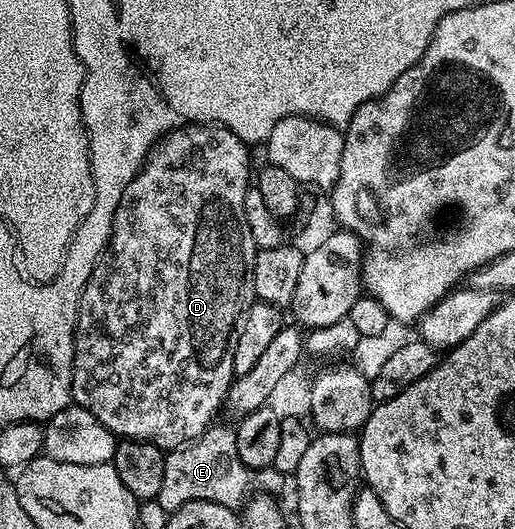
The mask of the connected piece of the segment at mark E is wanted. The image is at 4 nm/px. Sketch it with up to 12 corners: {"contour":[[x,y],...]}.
{"contour":[[212,425],[164,457],[158,502],[239,508],[283,486],[241,464],[234,429]]}

